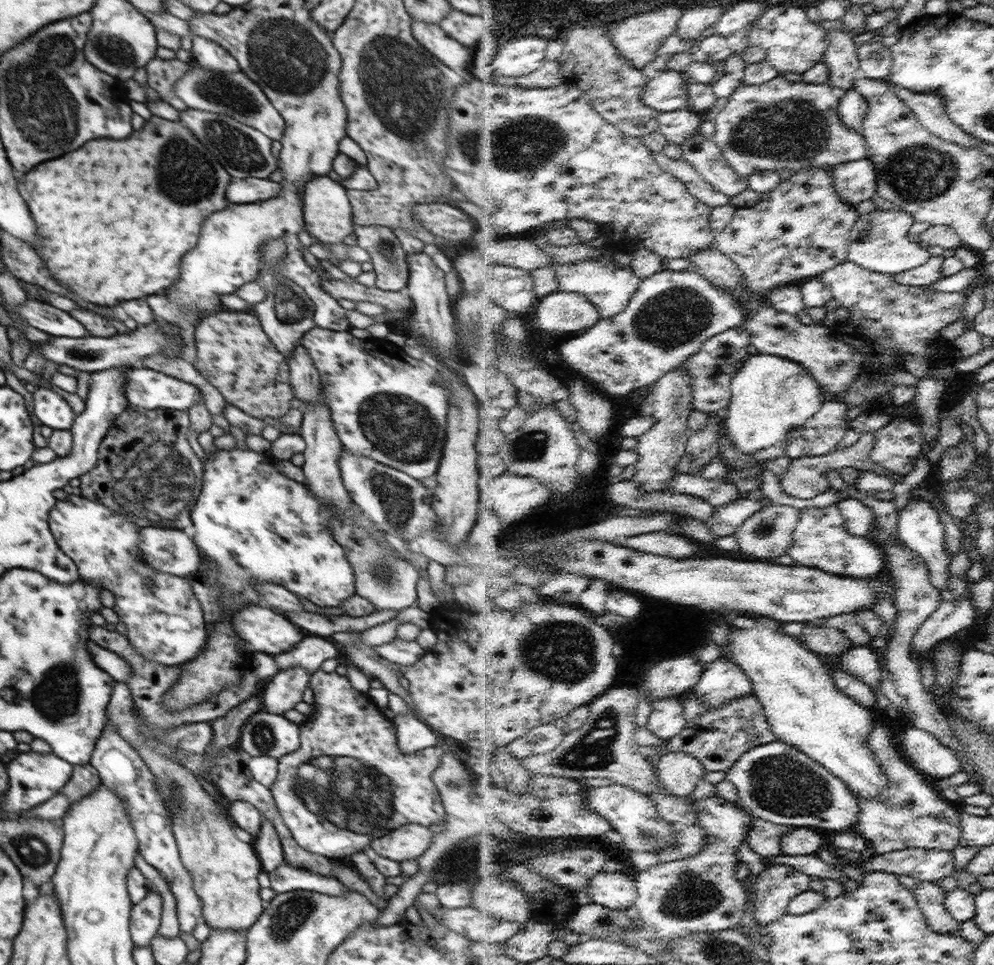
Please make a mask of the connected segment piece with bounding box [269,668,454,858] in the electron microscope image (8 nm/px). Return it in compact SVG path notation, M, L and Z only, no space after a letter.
M321 668L314 671L309 687L314 694L311 704L313 710L298 724L300 748L277 759L277 777L269 788L282 821L304 850L326 858L344 858L362 852L368 848L374 836L384 836L384 832L388 834L394 828L400 828L400 825L420 824L429 827L454 816L444 806L442 796L432 780L445 751L442 745L436 744L414 753L402 752L396 741L393 721L384 716L369 695L356 690L347 676L336 671L324 672Z

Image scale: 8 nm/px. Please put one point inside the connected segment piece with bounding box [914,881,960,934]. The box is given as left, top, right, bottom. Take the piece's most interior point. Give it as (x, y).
(931, 896)

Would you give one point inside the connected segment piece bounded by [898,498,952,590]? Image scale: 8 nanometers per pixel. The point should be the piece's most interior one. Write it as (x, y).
(919, 525)

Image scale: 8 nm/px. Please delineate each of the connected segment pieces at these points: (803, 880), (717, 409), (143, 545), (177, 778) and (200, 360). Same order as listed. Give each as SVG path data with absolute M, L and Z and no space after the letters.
M788 864L771 865L764 869L755 883L758 889L756 921L766 930L781 920L789 912L792 900L810 890L812 882L811 874Z
M742 324L707 340L700 352L696 352L683 364L682 367L688 370L694 382L693 401L696 409L710 414L724 413L728 410L733 400L734 378L744 368L746 361L752 357L748 352L750 344L753 344L752 334L748 327Z
M142 527L138 533L138 549L149 568L176 577L200 571L198 547L182 529Z
M138 743L135 749L154 774L158 792L170 806L170 824L182 864L192 875L194 891L202 901L201 920L214 930L247 931L264 910L258 884L262 866L252 843L238 839L225 808L226 802L210 795L183 765L160 755L149 744Z
M223 309L206 314L199 319L194 336L194 367L222 393L226 403L257 419L284 416L290 410L290 401L295 398L287 359L262 330L260 320L253 312Z

